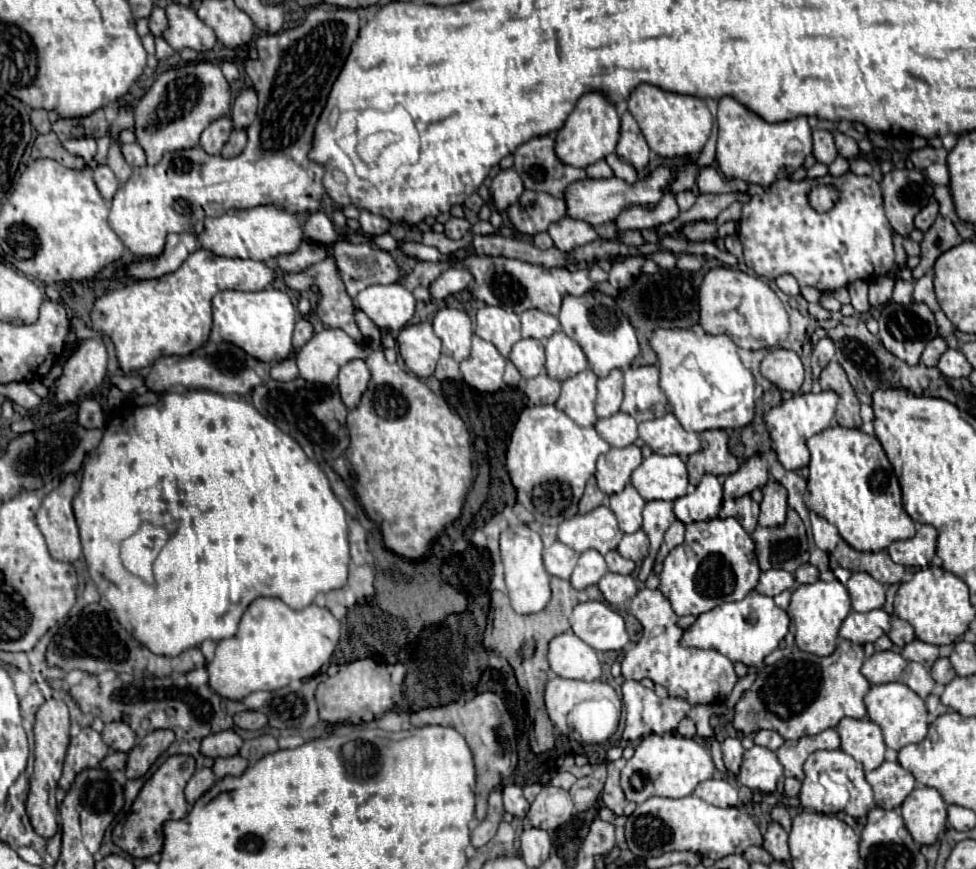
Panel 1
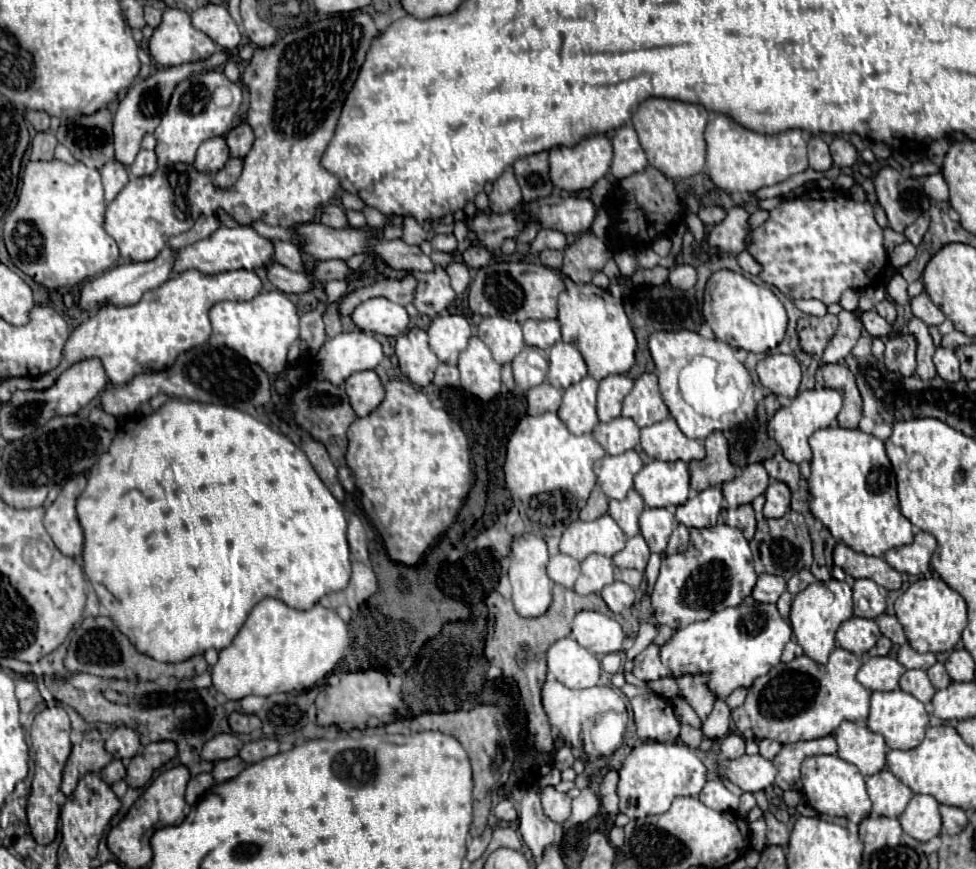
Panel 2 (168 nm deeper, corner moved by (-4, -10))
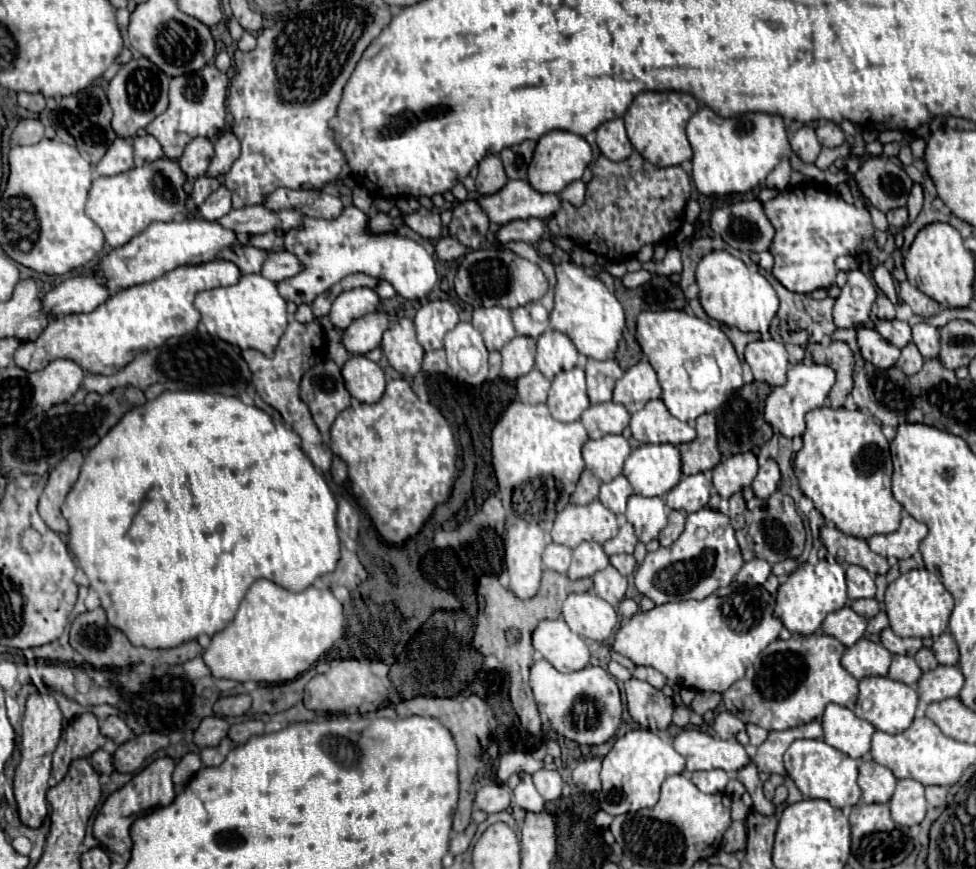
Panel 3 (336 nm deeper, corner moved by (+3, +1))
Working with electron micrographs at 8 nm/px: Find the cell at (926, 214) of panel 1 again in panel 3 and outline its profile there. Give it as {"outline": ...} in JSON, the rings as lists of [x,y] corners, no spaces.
{"outline":[[[900,207],[900,209],[888,211],[886,217],[888,217],[888,223],[890,223],[894,229],[902,229],[902,227],[908,223],[908,209],[906,209],[906,207]]]}

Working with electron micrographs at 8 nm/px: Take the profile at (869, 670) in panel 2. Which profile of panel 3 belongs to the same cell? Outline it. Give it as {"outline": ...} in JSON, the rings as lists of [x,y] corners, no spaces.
{"outline":[[[860,639],[842,655],[842,667],[856,679],[886,675],[890,663],[892,663],[892,653],[888,653],[888,649],[870,639]]]}

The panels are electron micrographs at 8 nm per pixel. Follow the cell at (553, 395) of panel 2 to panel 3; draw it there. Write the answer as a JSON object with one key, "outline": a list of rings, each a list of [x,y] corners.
{"outline":[[[532,369],[516,383],[518,399],[522,403],[544,403],[548,397],[548,389],[550,389],[550,381],[538,369]]]}

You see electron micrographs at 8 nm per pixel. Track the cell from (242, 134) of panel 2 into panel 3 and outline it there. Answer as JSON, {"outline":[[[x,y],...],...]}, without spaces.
{"outline":[[[224,131],[216,139],[214,147],[216,147],[216,155],[214,155],[214,159],[212,159],[210,167],[208,167],[208,175],[212,175],[212,177],[224,175],[224,173],[230,171],[232,163],[240,155],[240,141],[238,141],[238,137],[232,131]]]}

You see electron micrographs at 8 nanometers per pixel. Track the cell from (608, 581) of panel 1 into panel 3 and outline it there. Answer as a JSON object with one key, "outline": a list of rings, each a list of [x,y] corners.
{"outline":[[[612,565],[598,571],[592,579],[594,579],[596,595],[602,597],[604,601],[608,601],[612,607],[616,607],[624,599],[626,577],[620,575],[616,569],[612,569]]]}

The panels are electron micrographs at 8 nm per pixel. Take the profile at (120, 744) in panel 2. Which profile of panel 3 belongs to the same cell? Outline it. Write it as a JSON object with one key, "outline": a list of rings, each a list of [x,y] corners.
{"outline":[[[108,717],[102,725],[100,725],[100,733],[108,739],[112,739],[116,745],[126,743],[128,739],[132,739],[132,729],[120,719],[120,717]]]}

